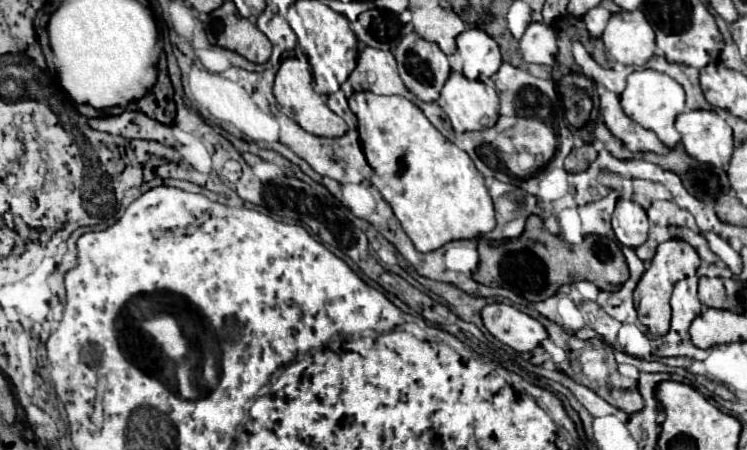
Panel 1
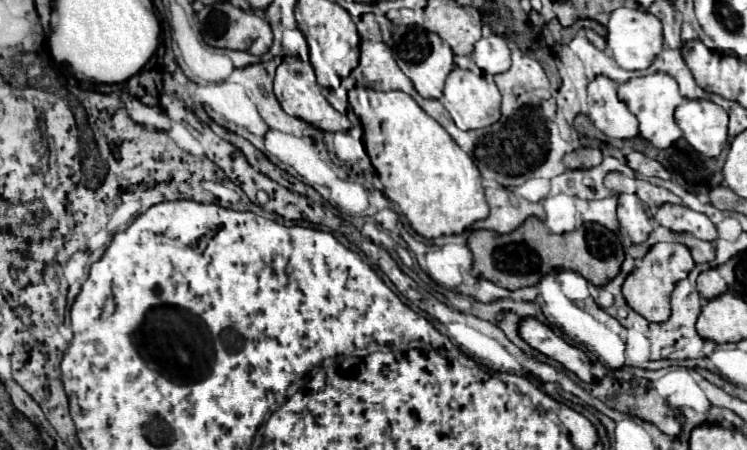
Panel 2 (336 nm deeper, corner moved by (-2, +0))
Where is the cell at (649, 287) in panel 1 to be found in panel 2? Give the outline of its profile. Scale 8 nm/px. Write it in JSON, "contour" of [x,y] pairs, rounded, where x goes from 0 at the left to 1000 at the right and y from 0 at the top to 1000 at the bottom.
{"contour":[[[876,542],[867,564],[859,573],[857,596],[849,596],[835,631],[833,653],[841,671],[841,680],[862,702],[870,716],[892,716],[897,707],[897,653],[908,622],[918,618],[921,604],[929,596],[929,578],[924,569],[924,556],[916,542]]]}

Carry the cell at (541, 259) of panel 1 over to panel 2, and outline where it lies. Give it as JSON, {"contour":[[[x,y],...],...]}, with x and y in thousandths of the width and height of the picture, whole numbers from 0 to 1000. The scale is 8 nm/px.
{"contour":[[[710,480],[699,502],[693,502],[683,520],[664,520],[659,511],[632,511],[627,524],[627,551],[635,564],[632,613],[656,622],[680,644],[715,636],[726,613],[747,596],[768,600],[795,636],[809,636],[830,604],[830,587],[835,582],[833,542],[827,542],[825,524],[817,520],[817,560],[806,564],[806,573],[798,573],[790,564],[784,547],[784,520],[779,507],[763,520],[744,524],[718,480]]]}

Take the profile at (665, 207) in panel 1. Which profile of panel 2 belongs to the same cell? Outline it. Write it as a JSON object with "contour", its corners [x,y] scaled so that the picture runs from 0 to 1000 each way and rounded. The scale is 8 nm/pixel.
{"contour":[[[889,453],[889,458],[878,462],[876,489],[884,502],[892,502],[894,511],[902,511],[902,516],[924,516],[924,520],[929,520],[937,533],[956,538],[961,529],[959,502],[950,493],[950,484],[945,476],[937,476],[937,471],[924,467],[918,458]]]}

